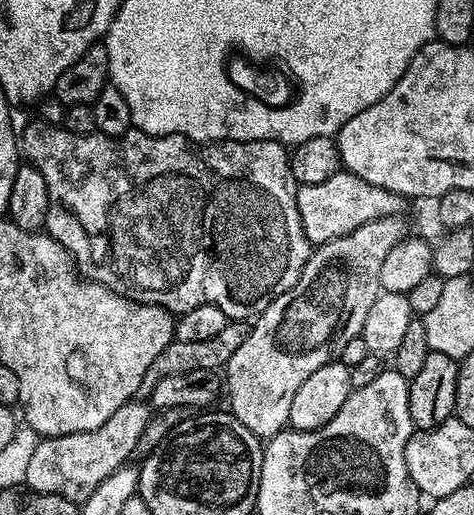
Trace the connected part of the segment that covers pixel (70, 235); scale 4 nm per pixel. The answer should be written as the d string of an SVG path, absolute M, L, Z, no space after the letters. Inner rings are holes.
M35 120L32 124L27 124L23 128L23 136L21 132L21 152L27 155L26 163L30 167L38 170L42 176L47 179L47 187L49 196L47 202L48 213L53 214L53 224L55 220L56 228L53 224L46 227L46 235L56 240L66 252L70 252L71 259L78 271L82 273L86 279L95 281L96 284L103 284L109 280L115 280L117 286L121 286L121 276L137 282L137 284L146 285L147 288L159 288L160 290L166 284L179 284L181 276L187 276L187 264L189 266L189 276L193 278L193 288L199 294L193 294L193 302L195 308L197 306L205 306L212 304L221 309L224 314L232 321L247 320L259 315L265 310L265 306L269 306L269 302L273 302L273 298L277 298L281 294L285 294L285 290L289 290L297 282L300 272L303 270L303 263L309 255L309 241L307 235L303 233L303 228L299 225L299 211L295 206L296 185L291 179L291 166L289 163L289 152L284 145L279 144L276 140L216 140L214 142L196 142L186 139L183 148L174 148L174 156L171 156L171 136L150 136L138 130L130 130L123 136L104 136L102 134L79 135L77 133L67 132L66 129L58 123L46 124L43 120ZM61 200L65 204L73 204L75 208L83 208L79 210L79 214L89 214L91 210L95 212L97 208L97 216L93 216L93 220L97 220L97 224L107 224L107 232L101 230L93 230L87 224L83 224L83 220L75 220L75 212L67 212L67 208L63 208ZM146 275L160 276L160 284L150 285L146 279Z

